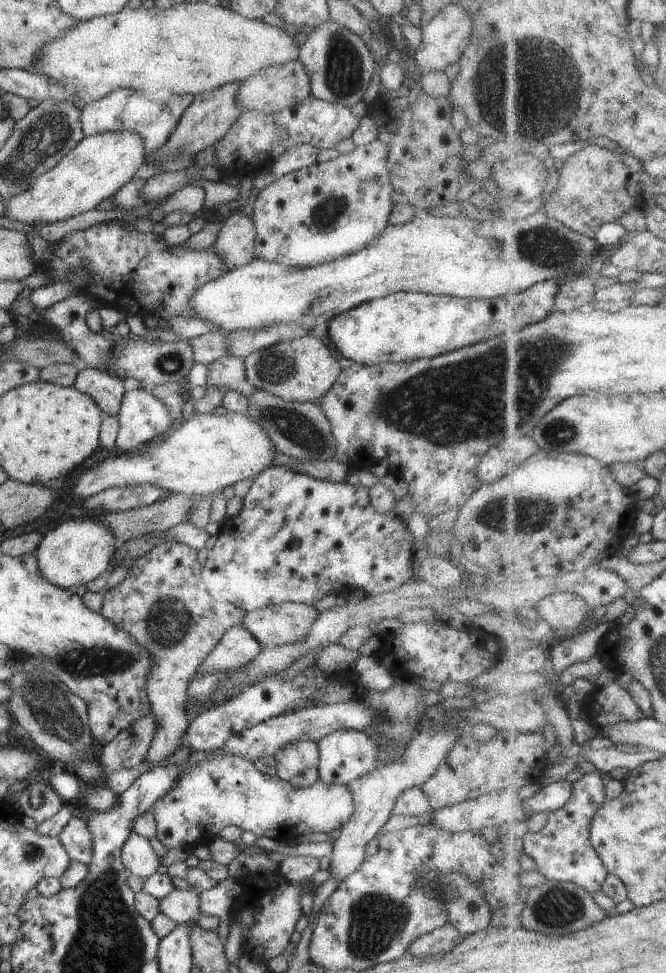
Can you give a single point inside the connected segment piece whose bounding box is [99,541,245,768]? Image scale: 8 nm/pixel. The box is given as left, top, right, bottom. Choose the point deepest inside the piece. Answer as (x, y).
(161, 603)

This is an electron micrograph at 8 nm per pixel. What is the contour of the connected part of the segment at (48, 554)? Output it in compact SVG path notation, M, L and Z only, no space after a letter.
M68 519L42 536L34 553L41 576L55 588L73 590L104 574L117 548L112 532L97 519Z

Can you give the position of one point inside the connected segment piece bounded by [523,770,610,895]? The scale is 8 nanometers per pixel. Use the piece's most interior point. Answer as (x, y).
(560, 847)

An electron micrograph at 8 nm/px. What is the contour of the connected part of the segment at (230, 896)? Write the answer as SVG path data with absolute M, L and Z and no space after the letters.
M227 876L213 888L201 891L198 896L200 916L215 915L218 917L218 927L215 931L223 944L225 944L228 934L229 908L240 894L240 884L234 878Z

